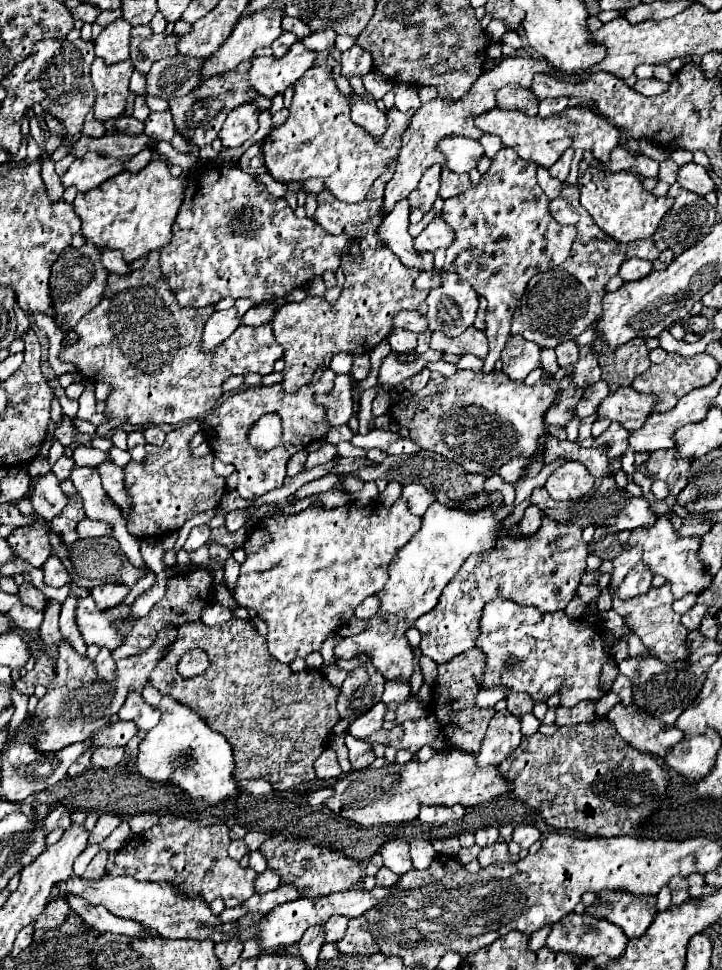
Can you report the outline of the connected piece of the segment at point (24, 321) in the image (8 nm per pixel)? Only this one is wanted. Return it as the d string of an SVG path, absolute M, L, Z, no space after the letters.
M19 306L15 308L15 314L17 314L17 332L15 332L15 338L19 340L19 338L23 338L25 330L31 328L31 322L29 322L29 318L27 318L27 312L23 312Z

